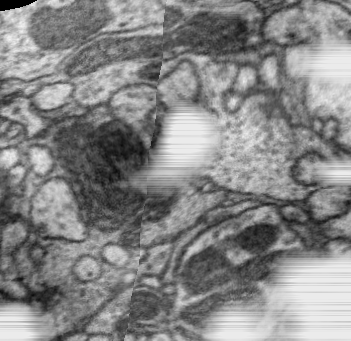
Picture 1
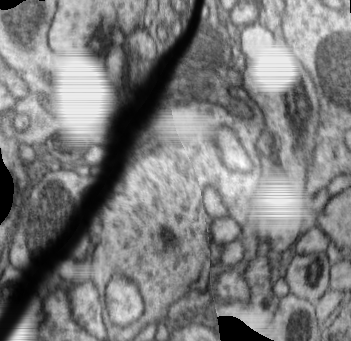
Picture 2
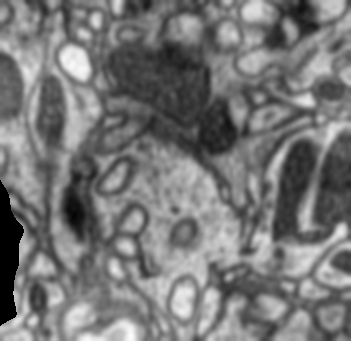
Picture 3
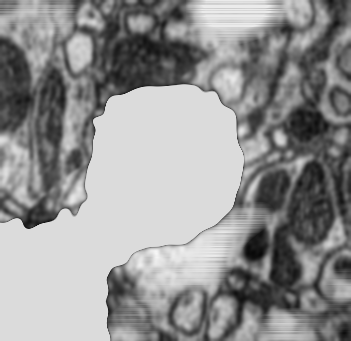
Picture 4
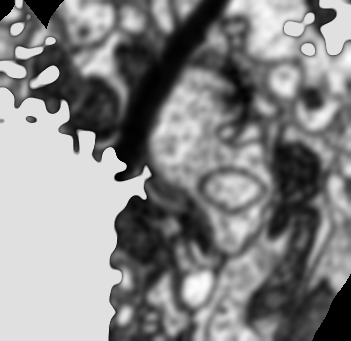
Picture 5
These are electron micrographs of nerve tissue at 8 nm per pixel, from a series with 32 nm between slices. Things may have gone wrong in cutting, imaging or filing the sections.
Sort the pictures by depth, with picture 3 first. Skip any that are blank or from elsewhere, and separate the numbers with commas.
3, 2, 4, 1, 5

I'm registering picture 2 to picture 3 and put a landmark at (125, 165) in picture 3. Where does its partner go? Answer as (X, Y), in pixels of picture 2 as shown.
(227, 136)

